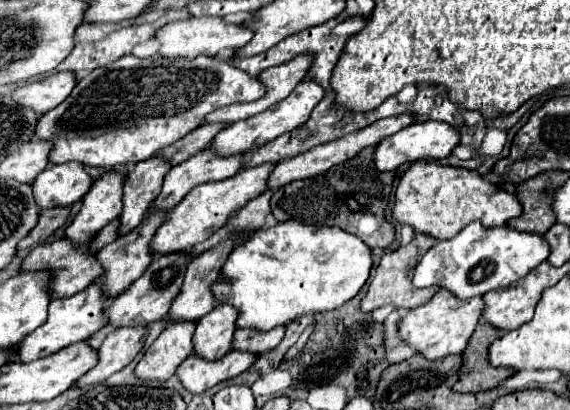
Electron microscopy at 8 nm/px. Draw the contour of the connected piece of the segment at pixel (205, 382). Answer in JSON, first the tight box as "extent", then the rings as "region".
{"extent":[176,350,256,394],"region":[[[232,350],[224,358],[208,362],[196,356],[188,356],[176,370],[178,380],[182,386],[192,392],[200,394],[204,390],[210,390],[212,386],[218,386],[220,382],[226,382],[238,374],[242,374],[252,362],[256,360],[254,354]]]}

